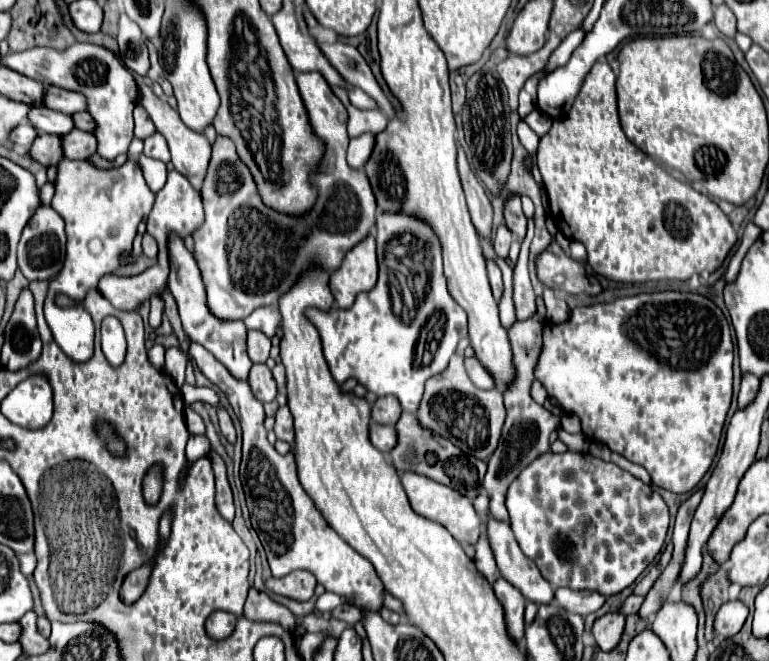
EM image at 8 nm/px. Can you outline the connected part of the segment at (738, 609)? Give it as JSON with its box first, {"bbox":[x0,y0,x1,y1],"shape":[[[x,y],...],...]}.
{"bbox":[714,601,748,639],"shape":[[[728,601],[718,609],[718,615],[714,619],[714,633],[724,639],[730,639],[742,629],[746,617],[748,607],[742,601]]]}

